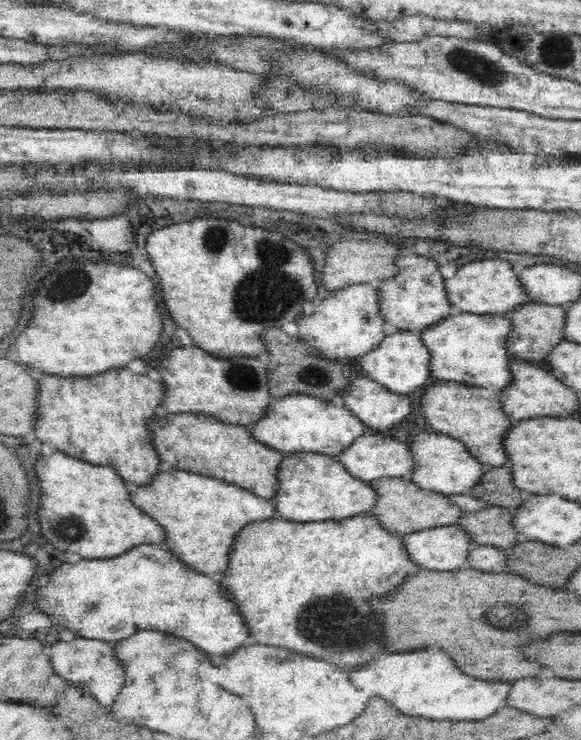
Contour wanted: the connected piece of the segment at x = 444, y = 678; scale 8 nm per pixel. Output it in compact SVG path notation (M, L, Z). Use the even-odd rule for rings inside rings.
M432 648L420 650L420 652L410 652L410 654L380 654L376 660L368 662L366 668L360 668L360 670L350 668L350 670L352 670L352 682L356 682L356 686L360 686L360 690L368 690L368 698L380 696L402 714L424 716L433 721L482 720L504 707L504 700L512 690L512 682L509 680L504 682L499 679L470 678L470 676L462 674L454 666L454 662L448 654L444 654L442 650L440 652L432 650Z

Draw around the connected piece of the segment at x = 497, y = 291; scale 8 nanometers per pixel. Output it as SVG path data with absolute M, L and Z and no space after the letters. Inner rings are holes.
M496 258L464 264L458 268L454 278L445 279L444 282L451 307L450 315L508 313L514 308L529 303L529 297L520 286L516 274L506 260L496 260Z

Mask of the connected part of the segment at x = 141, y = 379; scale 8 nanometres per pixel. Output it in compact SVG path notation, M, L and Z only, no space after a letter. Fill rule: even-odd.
M114 368L94 374L92 376L44 376L38 380L36 396L36 424L34 432L38 440L56 446L60 452L80 458L84 462L96 465L108 465L116 469L125 483L135 485L148 484L156 476L158 469L158 455L146 431L146 420L160 414L154 412L156 406L162 402L166 390L162 383L153 381L147 374L134 374L128 368L124 370Z

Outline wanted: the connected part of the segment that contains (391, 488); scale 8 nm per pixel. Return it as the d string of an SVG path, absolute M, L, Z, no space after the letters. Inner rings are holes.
M410 477L380 478L372 484L376 491L376 502L370 508L376 520L384 529L399 536L410 534L412 531L424 530L428 527L454 524L463 512L448 499L447 495L421 489L411 481Z

